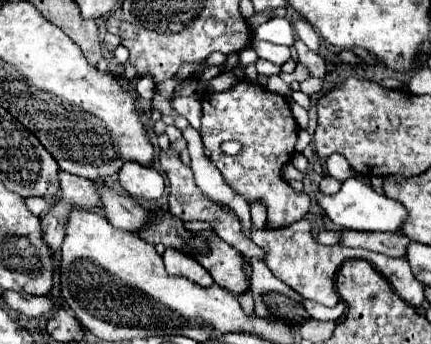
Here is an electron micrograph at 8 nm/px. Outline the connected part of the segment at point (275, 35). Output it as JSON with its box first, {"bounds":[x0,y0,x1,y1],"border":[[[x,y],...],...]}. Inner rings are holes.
{"bounds":[255,17,295,45],"border":[[[275,17],[275,19],[269,19],[267,23],[263,23],[255,29],[255,39],[279,43],[279,45],[293,45],[295,31],[293,31],[289,19]]]}

